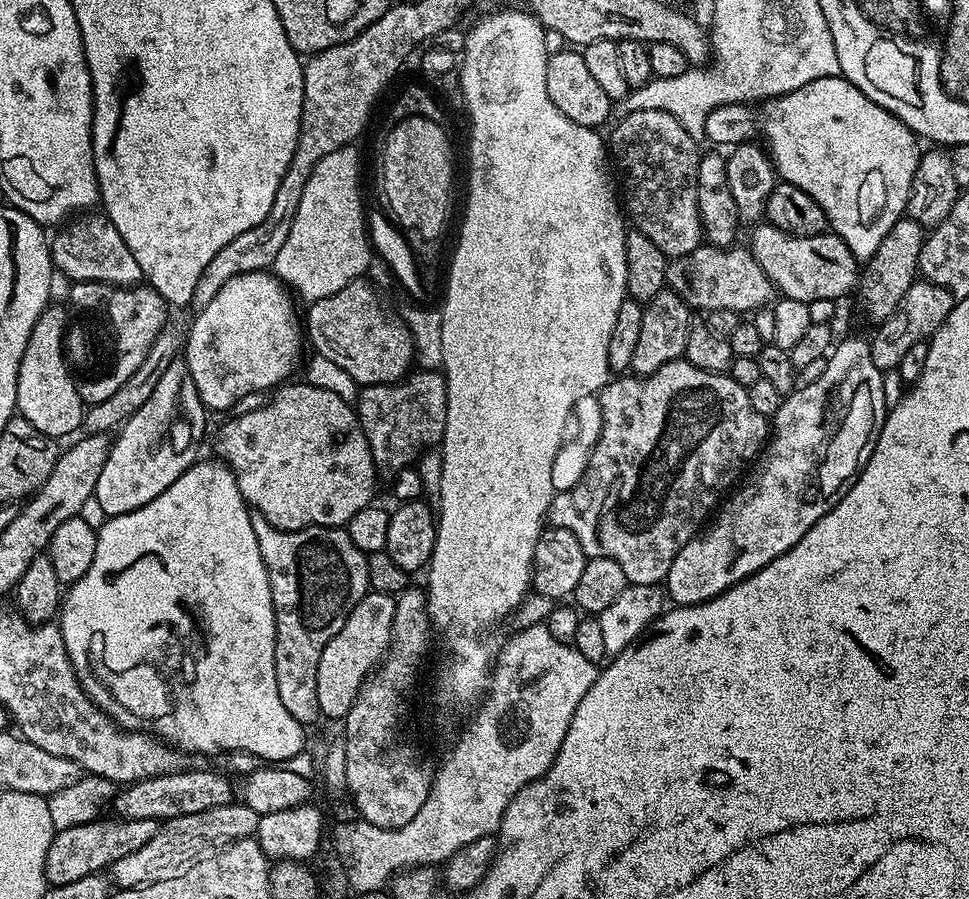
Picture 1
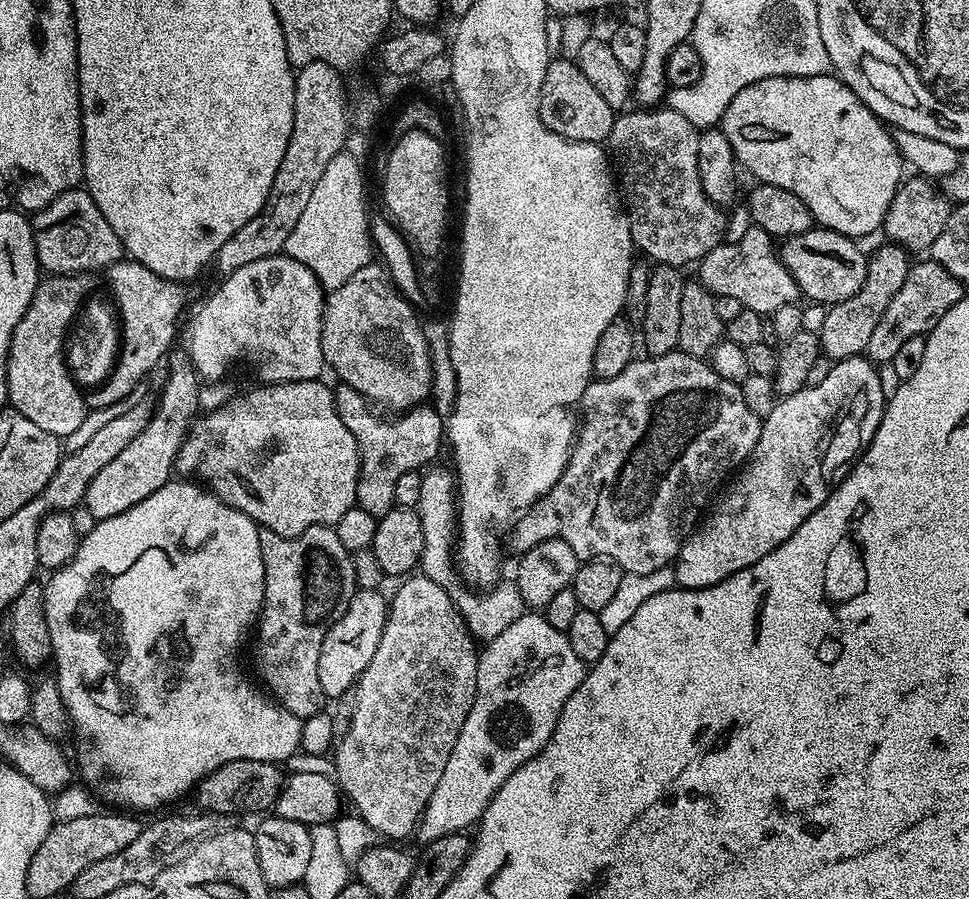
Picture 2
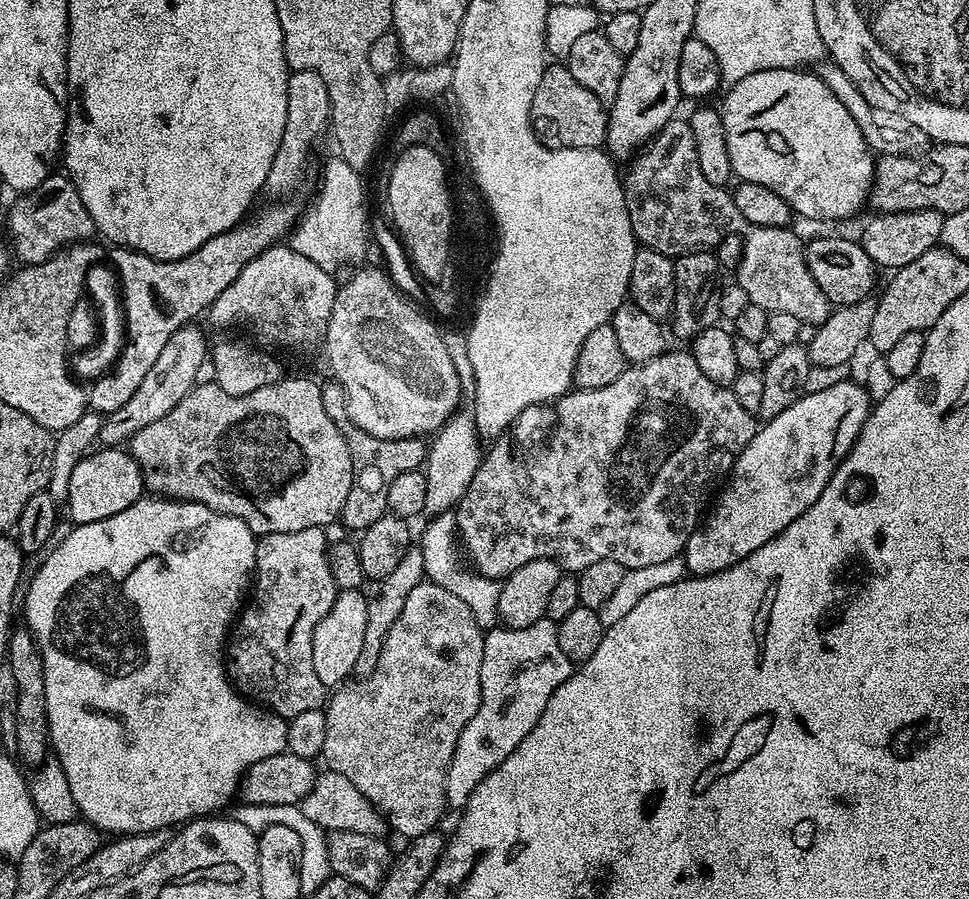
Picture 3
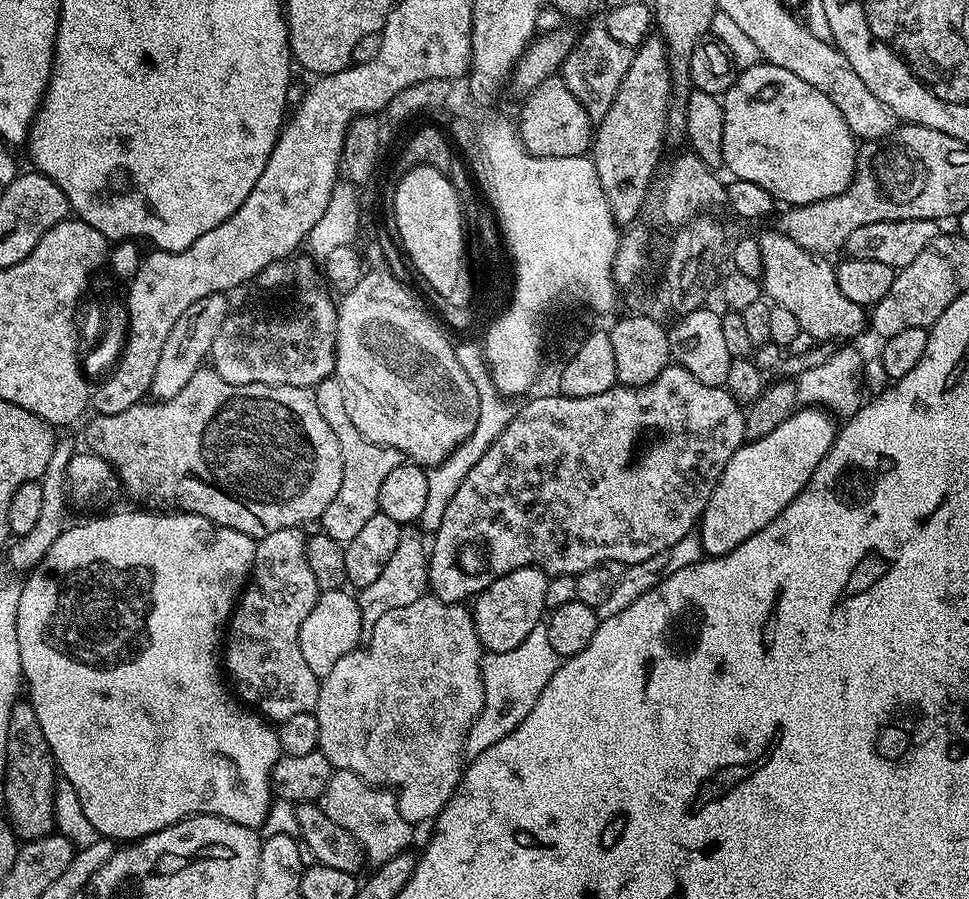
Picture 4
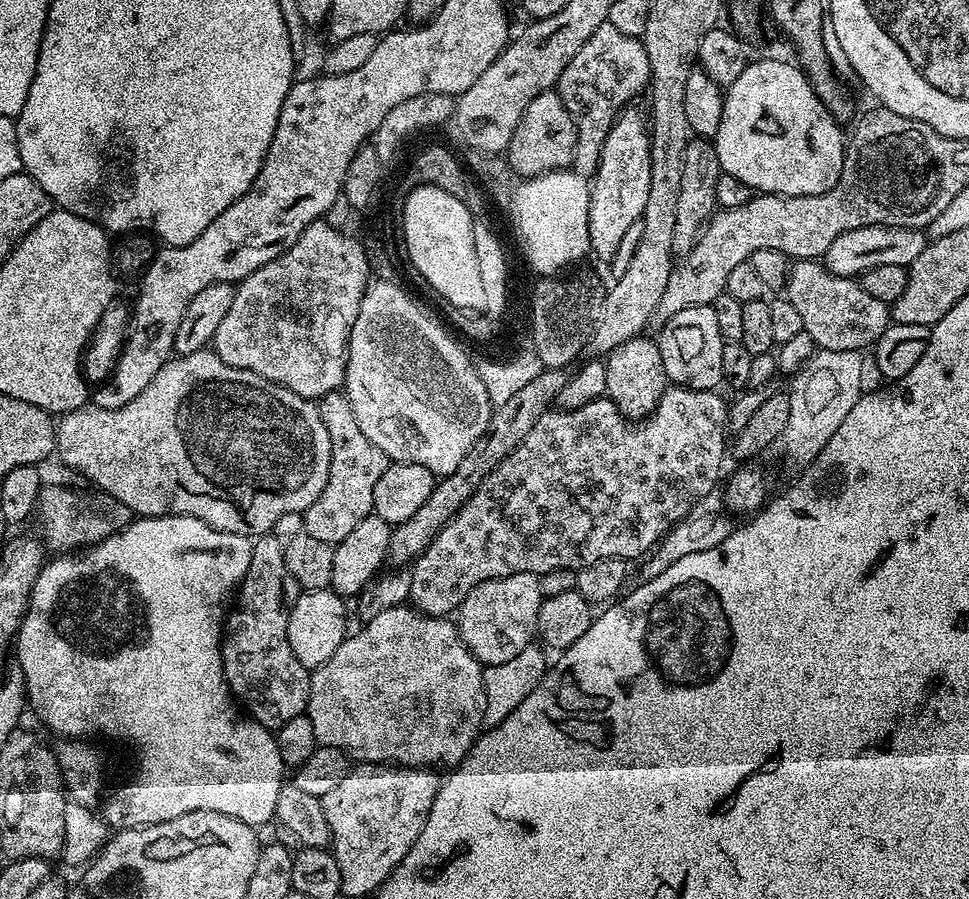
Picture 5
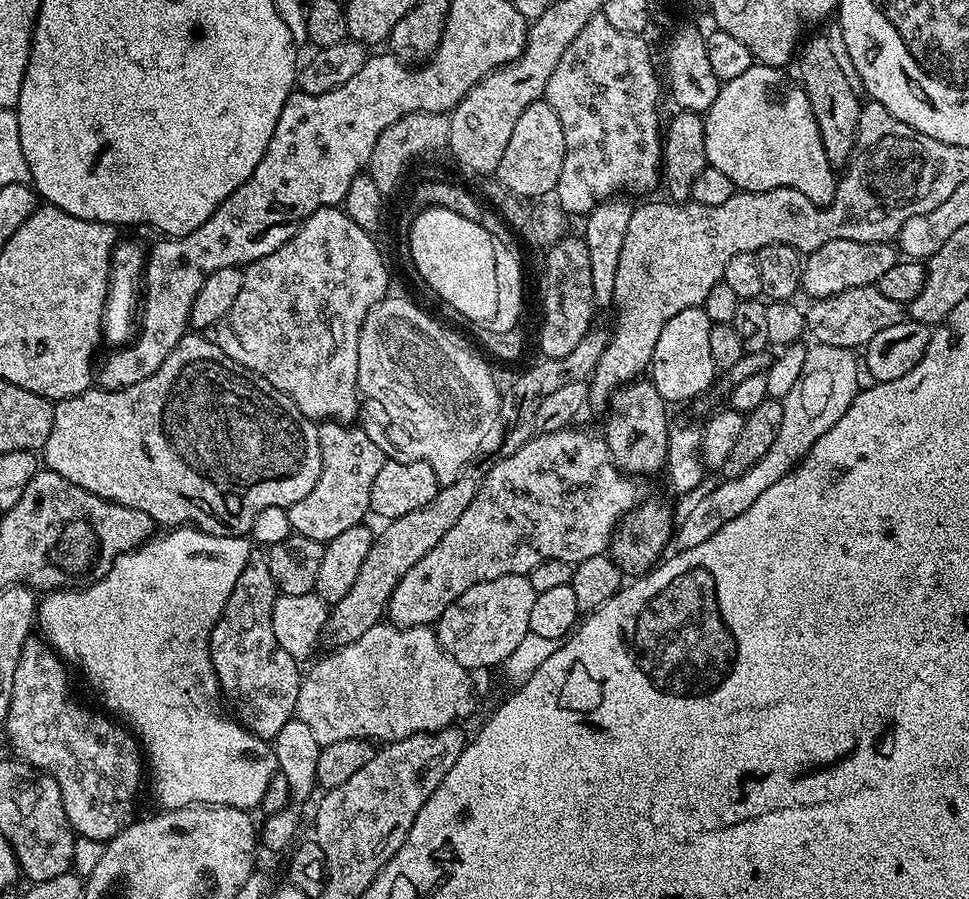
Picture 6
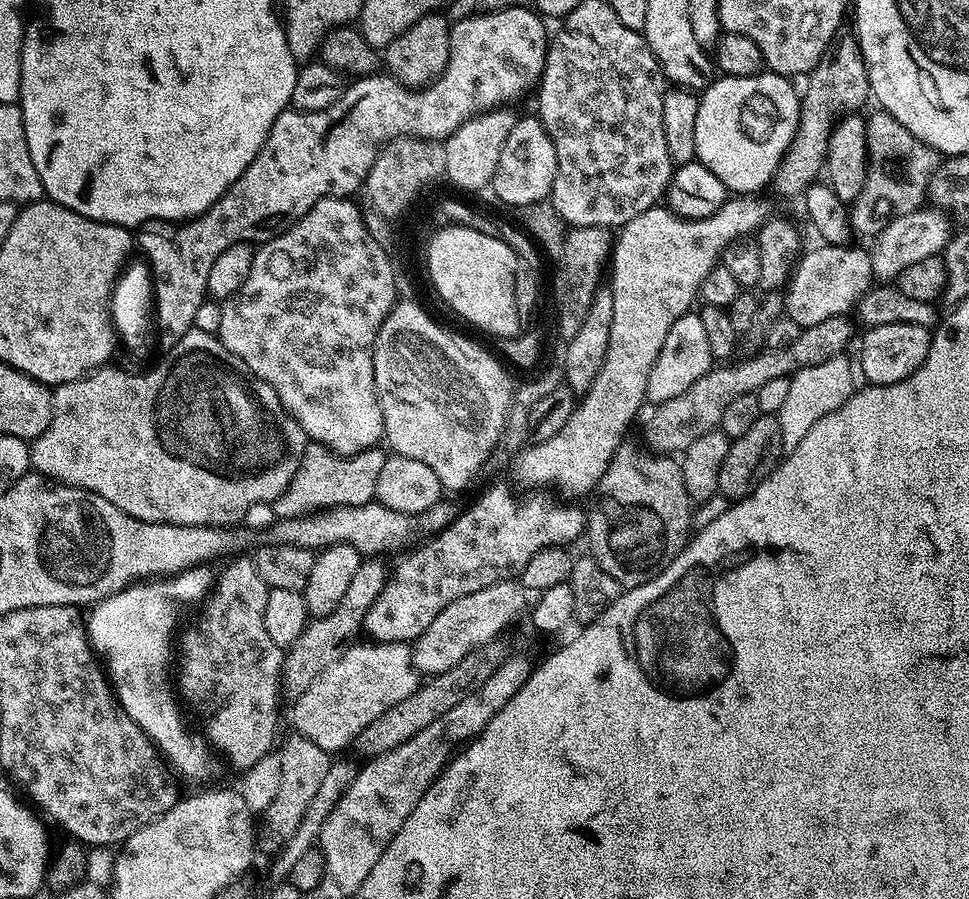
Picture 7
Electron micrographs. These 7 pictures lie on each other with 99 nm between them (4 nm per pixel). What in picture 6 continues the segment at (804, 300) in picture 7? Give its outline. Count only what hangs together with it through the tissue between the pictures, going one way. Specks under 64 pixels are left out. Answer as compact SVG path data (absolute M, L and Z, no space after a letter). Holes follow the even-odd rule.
M853 240L826 242L826 246L818 246L818 250L807 253L802 274L802 292L808 298L821 300L858 286L875 285L882 274L886 274L886 270L890 270L890 266L896 263L898 252L891 243L875 244Z

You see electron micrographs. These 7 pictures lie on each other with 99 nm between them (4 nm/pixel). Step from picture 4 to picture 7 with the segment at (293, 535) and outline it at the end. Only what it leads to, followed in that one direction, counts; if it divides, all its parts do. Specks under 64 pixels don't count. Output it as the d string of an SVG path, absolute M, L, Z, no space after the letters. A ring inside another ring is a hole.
M244 558L227 561L228 569L215 577L214 587L203 605L204 613L197 618L196 624L190 625L185 632L183 629L178 636L179 695L185 705L192 704L194 711L204 712L203 735L213 749L223 759L225 756L237 770L254 766L254 762L273 751L277 743L276 727L280 724L280 712L276 707L282 701L284 671L284 652L272 641L270 634L266 634L264 615L269 586L258 578L255 559L240 559Z

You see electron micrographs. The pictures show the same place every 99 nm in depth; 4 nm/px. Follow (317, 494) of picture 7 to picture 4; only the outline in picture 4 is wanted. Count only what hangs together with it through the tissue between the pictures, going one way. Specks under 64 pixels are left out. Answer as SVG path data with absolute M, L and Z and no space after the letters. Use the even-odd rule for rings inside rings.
M336 375L328 376L322 383L316 385L314 391L318 410L322 413L322 418L326 418L326 426L334 430L334 438L338 438L338 447L342 449L342 486L338 486L338 494L334 494L334 502L326 506L326 510L320 515L318 524L330 538L347 546L362 531L362 526L366 526L366 522L370 522L370 518L374 518L374 514L379 512L378 494L382 491L382 482L390 475L390 470L395 470L398 465L405 463L406 457L390 446L370 442L358 430L358 426L350 422L350 414L346 414L346 394L342 391L342 382Z

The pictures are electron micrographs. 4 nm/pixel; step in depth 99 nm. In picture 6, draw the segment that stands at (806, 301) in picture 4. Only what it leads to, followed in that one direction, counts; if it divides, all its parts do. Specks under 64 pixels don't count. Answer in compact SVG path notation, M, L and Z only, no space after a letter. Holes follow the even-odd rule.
M867 284L846 290L842 294L827 296L821 300L813 299L806 308L806 328L812 332L812 340L826 346L863 349L874 338L886 330L886 326L898 326L906 318L905 305L894 302L878 286Z

